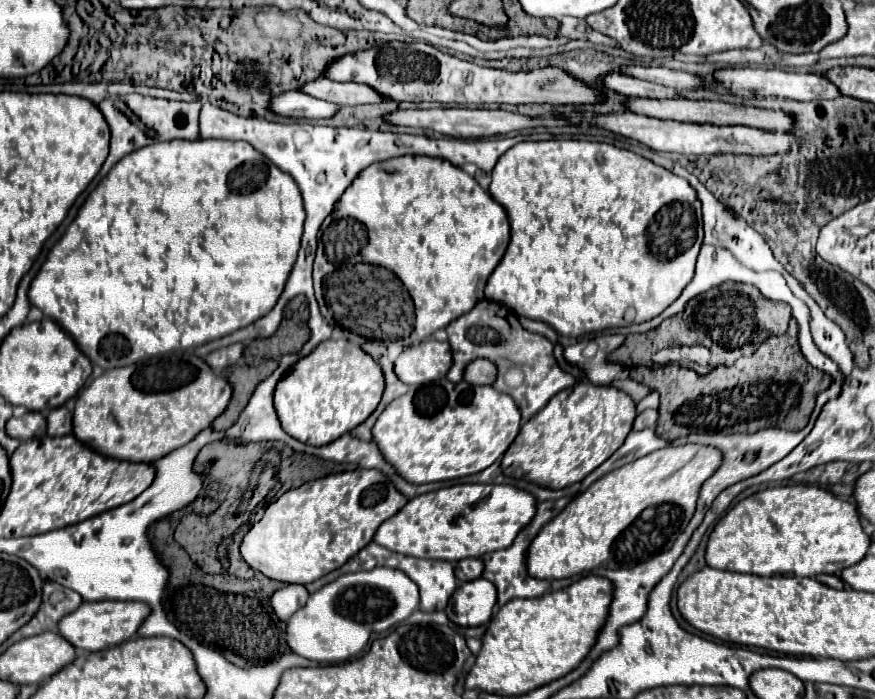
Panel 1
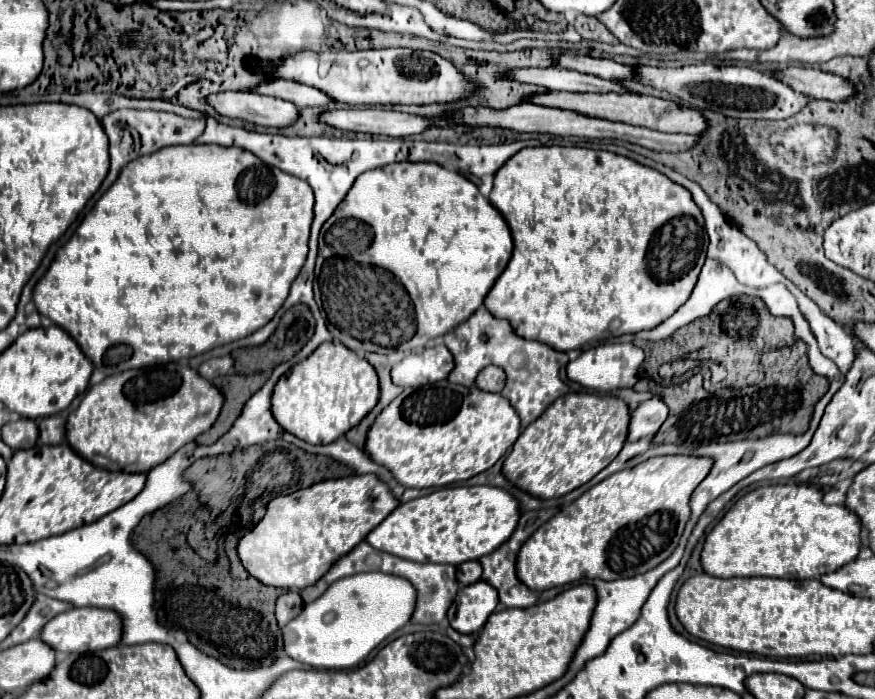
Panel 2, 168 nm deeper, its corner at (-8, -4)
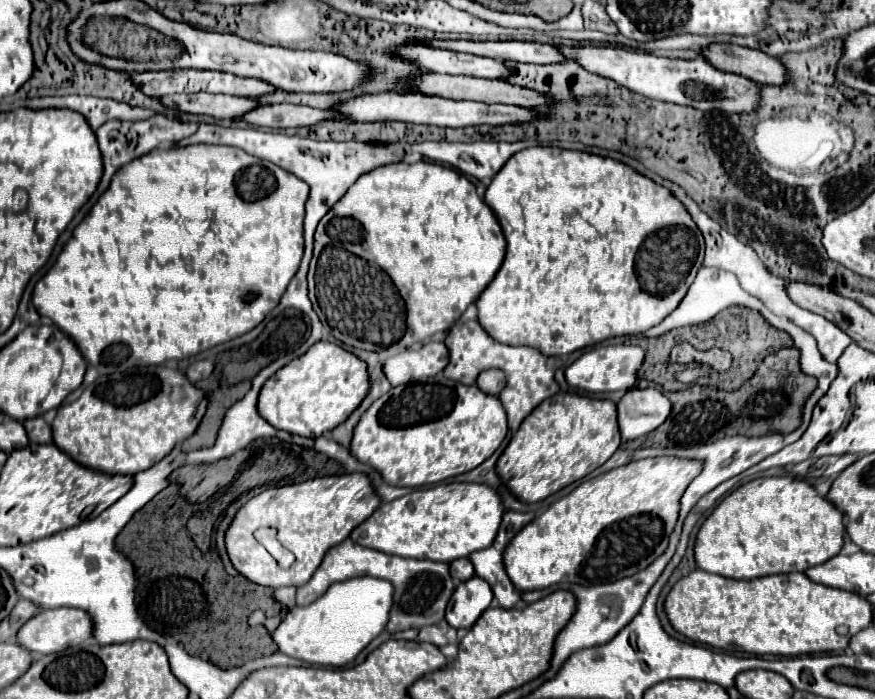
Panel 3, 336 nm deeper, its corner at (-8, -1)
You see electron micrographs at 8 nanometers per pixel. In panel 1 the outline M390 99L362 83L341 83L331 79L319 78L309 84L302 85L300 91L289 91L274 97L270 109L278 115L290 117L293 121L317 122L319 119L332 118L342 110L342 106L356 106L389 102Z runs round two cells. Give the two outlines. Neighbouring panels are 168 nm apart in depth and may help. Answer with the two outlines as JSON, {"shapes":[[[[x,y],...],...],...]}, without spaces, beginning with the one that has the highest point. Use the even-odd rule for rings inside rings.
{"shapes":[[[[319,78],[309,84],[302,85],[301,92],[314,98],[326,100],[342,106],[356,106],[389,102],[390,99],[362,83],[341,83],[331,79]]],[[[289,91],[274,97],[270,102],[270,109],[293,121],[317,122],[319,119],[332,118],[342,107],[305,92]]]]}

